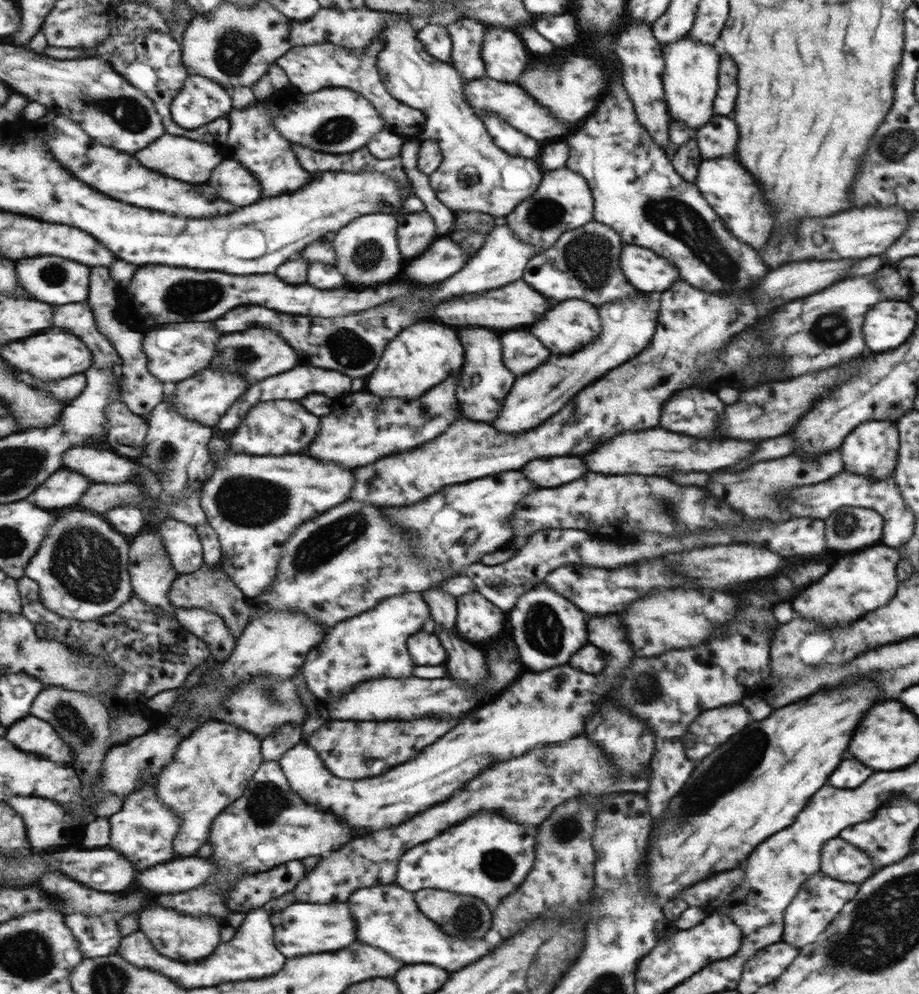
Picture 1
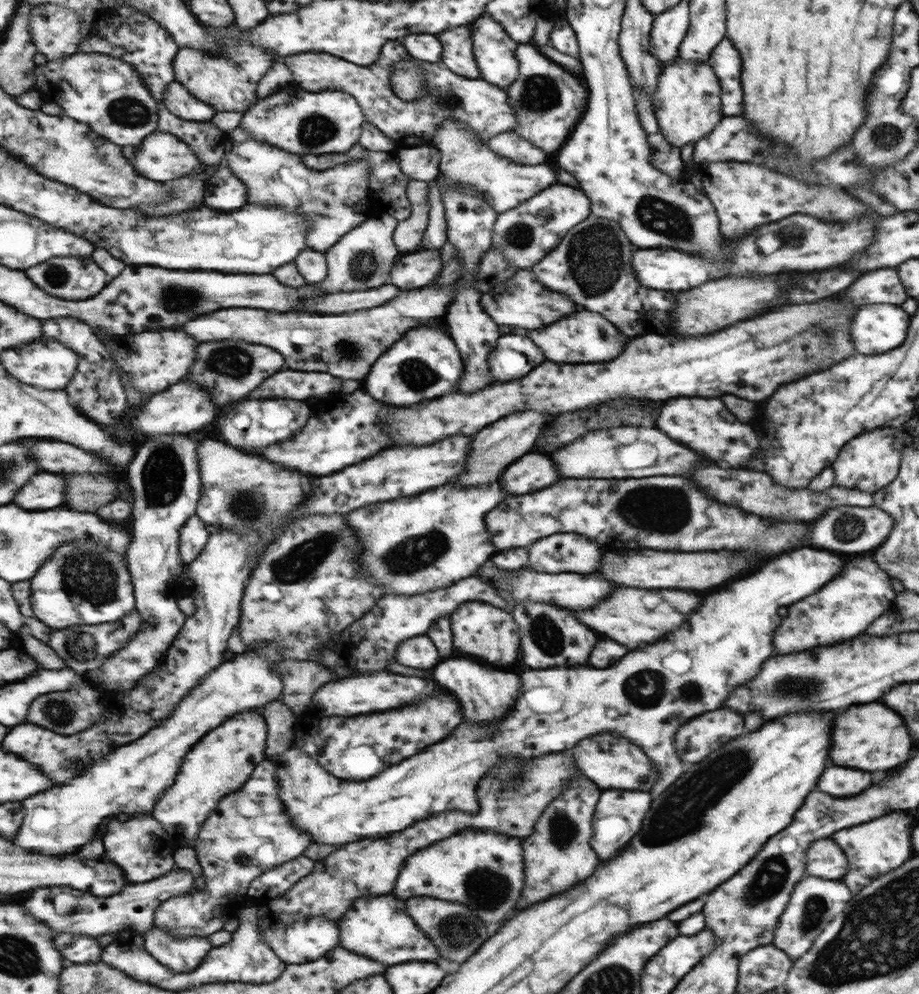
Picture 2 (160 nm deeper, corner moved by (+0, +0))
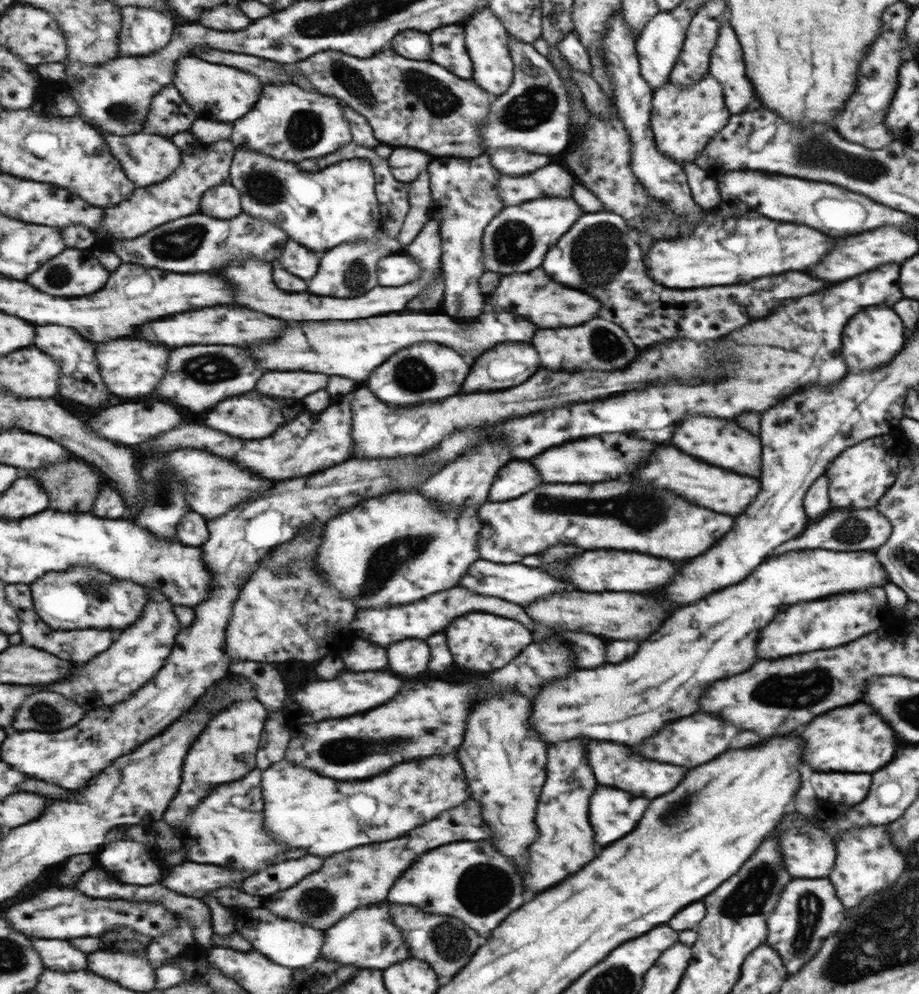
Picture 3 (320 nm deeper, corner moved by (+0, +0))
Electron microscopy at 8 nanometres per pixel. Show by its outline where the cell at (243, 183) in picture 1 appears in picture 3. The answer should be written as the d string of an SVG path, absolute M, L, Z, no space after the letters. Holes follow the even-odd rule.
M225 182L204 194L201 210L207 216L219 220L235 219L244 213L240 190L230 182Z

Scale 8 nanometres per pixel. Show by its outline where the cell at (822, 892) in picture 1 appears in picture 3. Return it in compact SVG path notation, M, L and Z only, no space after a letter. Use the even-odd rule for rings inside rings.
M828 877L818 879L791 879L777 900L777 908L769 915L766 944L773 944L785 960L788 975L799 972L799 968L809 962L819 946L837 933L844 918L844 906L835 897L833 885Z

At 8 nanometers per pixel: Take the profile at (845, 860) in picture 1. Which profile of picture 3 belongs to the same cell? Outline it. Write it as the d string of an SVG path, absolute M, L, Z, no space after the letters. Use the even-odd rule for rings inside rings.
M783 814L783 818L775 828L773 836L779 840L779 855L786 870L793 879L818 879L827 877L836 862L835 844L825 836L825 831L819 826L811 826L811 822L797 820L795 814Z

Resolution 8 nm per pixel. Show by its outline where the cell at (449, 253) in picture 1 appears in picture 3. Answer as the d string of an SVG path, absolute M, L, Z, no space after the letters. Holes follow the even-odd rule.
M404 253L387 256L381 259L379 280L381 286L403 286L415 282L421 276L421 265L412 257Z

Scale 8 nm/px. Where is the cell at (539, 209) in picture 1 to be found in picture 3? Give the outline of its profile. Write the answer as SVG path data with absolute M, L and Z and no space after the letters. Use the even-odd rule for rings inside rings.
M559 196L541 197L504 207L484 228L484 270L505 275L532 271L540 266L544 255L573 226L583 212L575 200Z

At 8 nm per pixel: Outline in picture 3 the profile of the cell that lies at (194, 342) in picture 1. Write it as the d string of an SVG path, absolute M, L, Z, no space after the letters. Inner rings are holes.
M119 338L97 346L97 358L101 360L101 372L111 392L116 396L125 396L125 401L130 401L135 396L153 397L154 390L168 372L171 348L158 342L153 344L147 340Z

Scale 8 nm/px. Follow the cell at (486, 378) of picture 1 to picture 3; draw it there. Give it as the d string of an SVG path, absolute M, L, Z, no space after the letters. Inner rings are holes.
M481 153L479 156L462 159L457 157L433 157L426 166L428 174L428 187L432 198L429 210L429 220L440 225L441 231L441 272L443 272L443 310L447 316L457 316L457 320L473 320L481 314L481 292L478 280L484 273L483 263L483 234L484 228L505 207L501 196L498 195L498 170L493 166L489 156Z

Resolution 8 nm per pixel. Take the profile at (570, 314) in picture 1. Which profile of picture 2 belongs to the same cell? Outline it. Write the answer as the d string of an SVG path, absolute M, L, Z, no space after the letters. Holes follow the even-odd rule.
M577 312L577 316L565 316L561 324L549 324L527 334L533 344L541 344L545 358L557 364L589 364L607 362L621 352L621 340L611 322L601 318L597 312Z

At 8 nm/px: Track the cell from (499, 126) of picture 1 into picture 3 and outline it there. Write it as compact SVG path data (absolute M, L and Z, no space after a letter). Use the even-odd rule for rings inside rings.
M498 148L494 154L489 154L489 158L498 172L505 176L527 176L552 161L548 155L525 152L520 148Z

